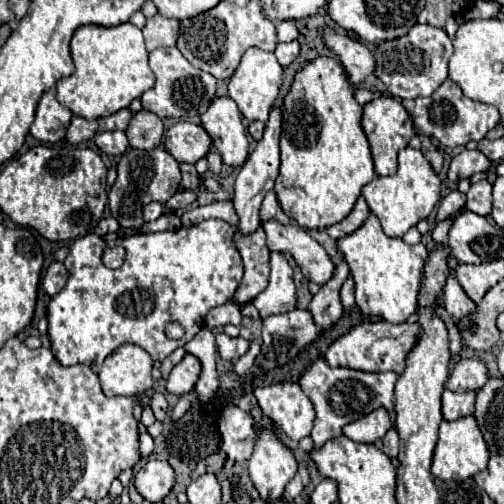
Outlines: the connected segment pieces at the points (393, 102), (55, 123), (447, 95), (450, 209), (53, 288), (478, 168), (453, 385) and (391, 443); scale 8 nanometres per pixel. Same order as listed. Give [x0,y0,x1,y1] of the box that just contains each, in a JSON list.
[[362,97,414,175],[30,89,72,143],[412,79,500,147],[436,191,466,223],[42,263,68,295],[448,149,492,183],[446,359,488,391],[382,429,398,459]]

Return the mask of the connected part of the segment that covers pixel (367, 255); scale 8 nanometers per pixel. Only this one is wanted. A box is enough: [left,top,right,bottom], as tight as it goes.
[338,215,428,323]

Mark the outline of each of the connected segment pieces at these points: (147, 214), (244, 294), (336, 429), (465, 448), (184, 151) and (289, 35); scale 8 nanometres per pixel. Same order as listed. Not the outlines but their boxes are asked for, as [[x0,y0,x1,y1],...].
[[144,203,164,221],[234,227,270,305],[300,357,400,449],[432,417,490,481],[164,123,210,163],[276,21,298,43]]

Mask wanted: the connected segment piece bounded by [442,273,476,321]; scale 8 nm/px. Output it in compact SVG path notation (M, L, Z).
M454 273L448 275L444 289L442 289L442 305L446 307L446 311L454 317L454 321L458 321L464 315L470 315L474 311L474 303L468 299L468 295L464 293L464 289L460 287L458 279Z

